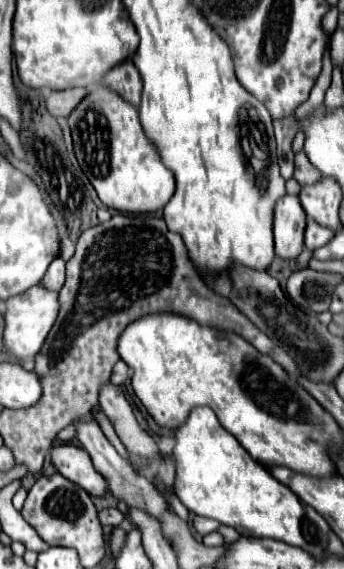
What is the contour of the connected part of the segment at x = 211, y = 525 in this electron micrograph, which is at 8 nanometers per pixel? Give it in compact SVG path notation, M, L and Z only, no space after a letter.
M194 517L194 519L192 519L192 525L194 525L194 529L196 529L202 537L208 535L208 533L212 533L212 531L216 531L216 529L220 527L218 521L206 519L206 517Z

